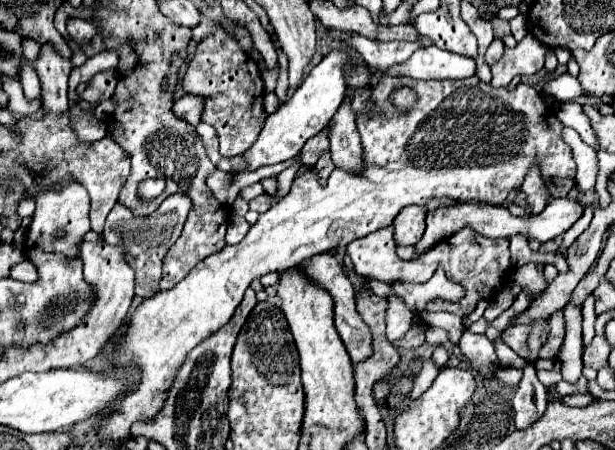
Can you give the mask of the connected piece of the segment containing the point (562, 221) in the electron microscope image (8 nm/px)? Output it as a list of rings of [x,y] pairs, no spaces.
[[[551,198],[543,212],[527,214],[527,216],[513,216],[505,206],[493,206],[493,204],[473,202],[473,200],[467,200],[467,202],[455,200],[451,206],[439,206],[439,208],[427,212],[427,230],[425,230],[423,238],[417,244],[417,250],[423,252],[423,250],[435,246],[437,242],[441,242],[441,238],[449,238],[449,236],[453,236],[457,230],[461,230],[465,226],[473,228],[477,234],[487,236],[487,238],[523,236],[527,240],[549,242],[555,236],[559,236],[565,230],[569,230],[579,220],[581,214],[583,214],[583,204],[581,202],[571,202],[569,198]]]

